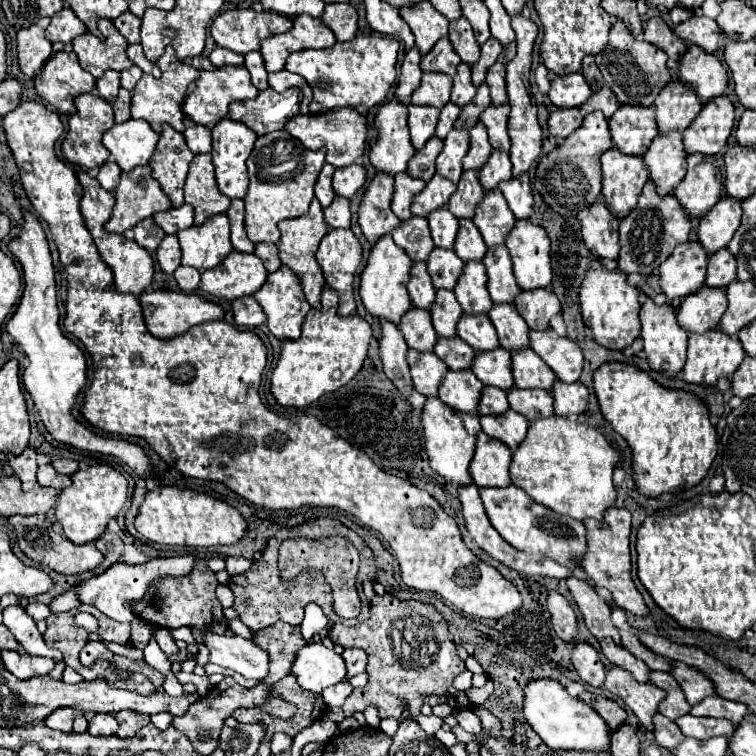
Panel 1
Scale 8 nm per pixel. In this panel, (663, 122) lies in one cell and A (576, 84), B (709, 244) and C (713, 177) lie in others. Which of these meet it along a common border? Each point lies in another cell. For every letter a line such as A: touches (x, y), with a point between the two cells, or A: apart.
A: apart
B: apart
C: apart

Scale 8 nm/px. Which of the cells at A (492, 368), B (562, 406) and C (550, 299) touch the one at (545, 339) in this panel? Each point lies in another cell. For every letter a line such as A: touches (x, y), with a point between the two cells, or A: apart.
A: apart
B: touches (566, 382)
C: touches (539, 330)

